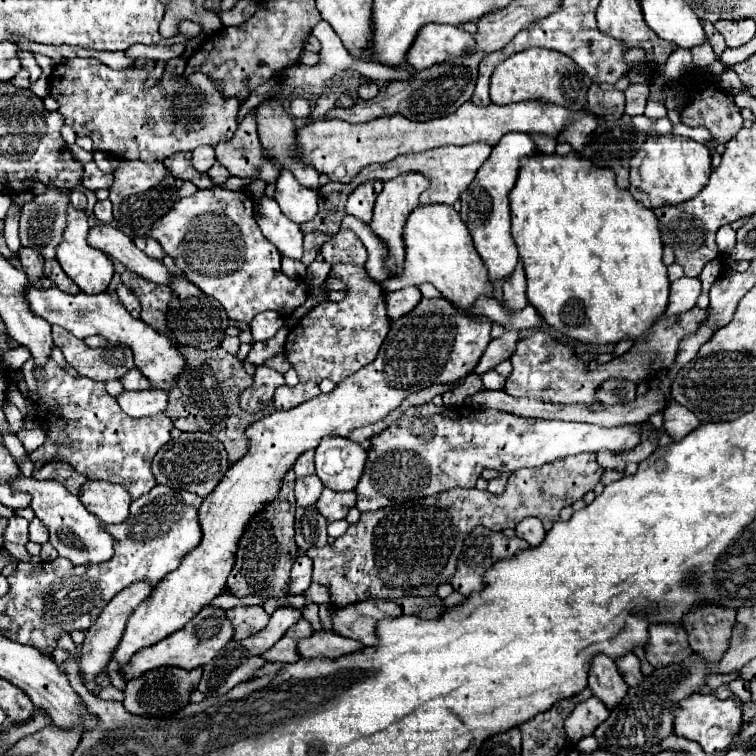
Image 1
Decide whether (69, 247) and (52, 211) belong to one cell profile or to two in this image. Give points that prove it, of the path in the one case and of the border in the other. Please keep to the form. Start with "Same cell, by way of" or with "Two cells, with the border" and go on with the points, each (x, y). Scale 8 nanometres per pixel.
Two cells, with the border (69, 205), (65, 213), (65, 228), (64, 231), (61, 231), (61, 242), (56, 246), (55, 255), (57, 263), (60, 263), (62, 270), (79, 286)

